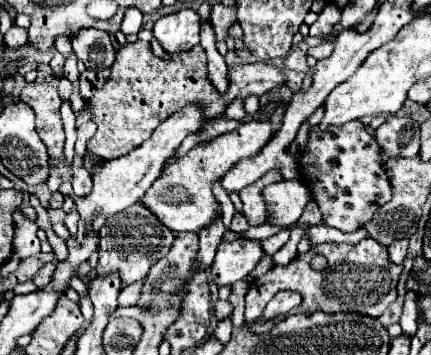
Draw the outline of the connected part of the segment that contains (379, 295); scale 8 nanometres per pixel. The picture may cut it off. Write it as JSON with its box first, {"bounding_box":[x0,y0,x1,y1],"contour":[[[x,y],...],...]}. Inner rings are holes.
{"bounding_box":[246,238,402,334],"contour":[[[364,238],[358,244],[318,244],[312,246],[304,256],[296,256],[288,266],[274,266],[262,278],[256,278],[250,284],[246,294],[246,328],[262,334],[270,332],[274,322],[254,324],[254,320],[262,314],[264,306],[278,290],[292,290],[302,296],[302,304],[292,312],[356,312],[364,316],[378,318],[394,300],[396,300],[396,282],[402,274],[402,266],[392,264],[388,256],[388,248],[378,240]],[[314,254],[324,254],[328,260],[328,268],[320,274],[310,268],[310,258]]]}

